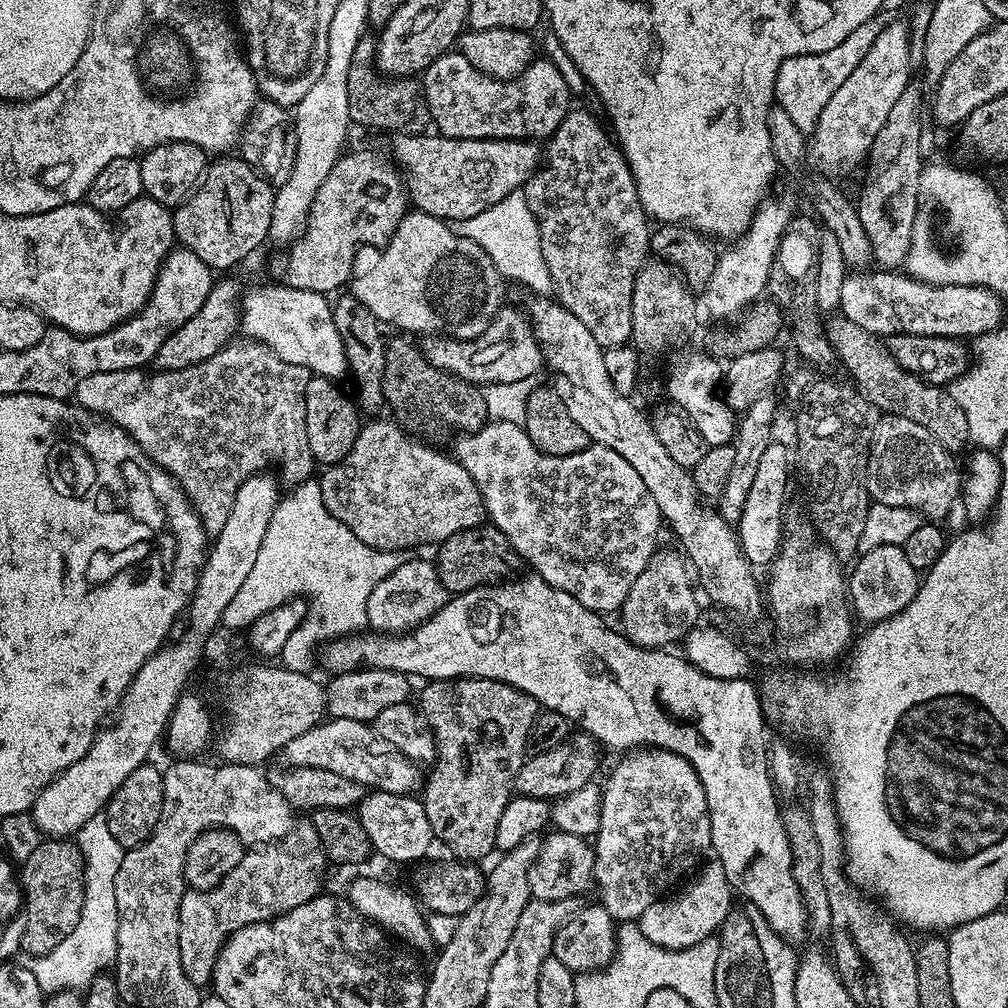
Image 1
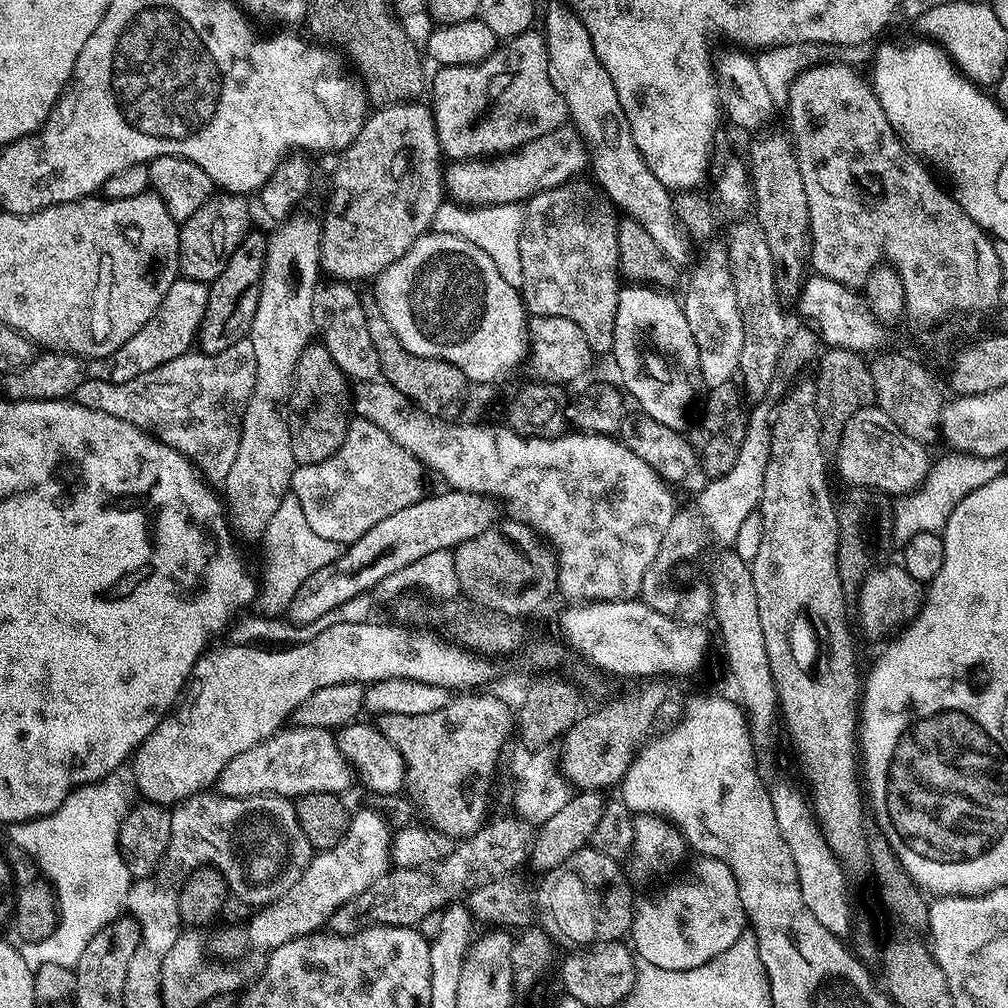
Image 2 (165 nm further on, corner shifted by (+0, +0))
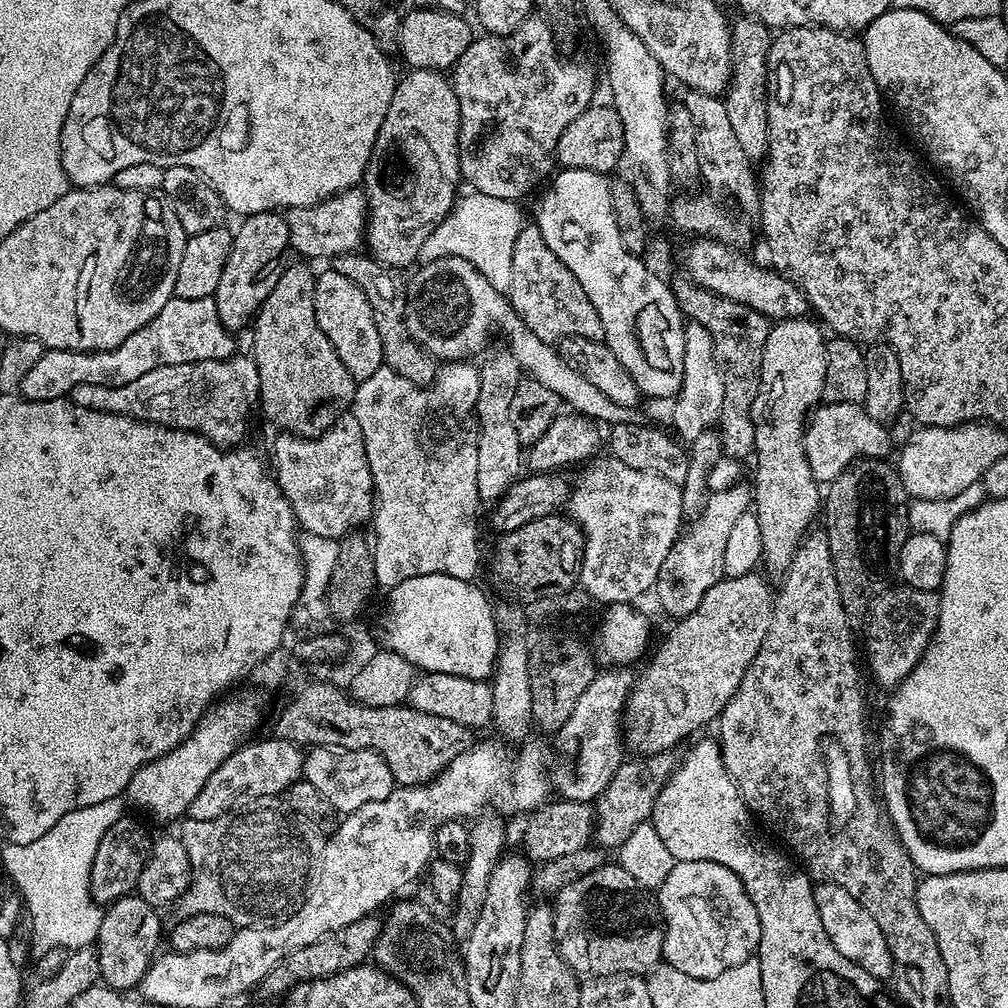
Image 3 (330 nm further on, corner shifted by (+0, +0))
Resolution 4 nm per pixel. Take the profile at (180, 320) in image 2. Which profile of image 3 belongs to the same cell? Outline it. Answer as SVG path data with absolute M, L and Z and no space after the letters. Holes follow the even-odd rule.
M173 295L170 302L166 302L166 306L162 306L162 310L158 310L158 314L154 314L154 318L150 318L150 322L146 322L146 326L142 326L142 330L134 330L134 334L130 334L130 338L126 338L126 342L122 342L117 348L111 348L109 352L75 352L74 350L58 350L53 348L46 350L42 354L42 358L38 358L38 362L33 368L26 373L26 378L22 378L18 392L23 399L33 400L34 402L46 402L47 400L63 400L74 390L74 386L82 386L83 384L109 384L110 386L122 386L126 382L135 382L138 378L142 378L142 374L150 374L150 370L158 370L158 366L178 366L179 364L189 364L190 362L206 362L207 360L229 360L237 351L233 333L226 330L226 326L222 326L222 322L218 318L218 310L213 297L206 298L182 298Z

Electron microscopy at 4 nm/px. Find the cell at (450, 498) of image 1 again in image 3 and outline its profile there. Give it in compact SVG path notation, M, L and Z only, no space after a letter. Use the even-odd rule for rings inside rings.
M350 414L339 416L336 421L325 430L322 435L309 438L307 436L296 436L292 432L280 432L277 435L276 445L273 446L272 452L276 455L276 468L274 464L274 475L276 483L280 485L280 489L284 491L285 498L290 502L292 513L296 515L296 523L304 532L310 534L322 534L322 538L334 538L340 540L353 530L359 529L359 524L367 525L371 521L374 511L374 489L372 487L372 475L370 474L370 466L366 462L366 450L362 442L362 426L358 426L358 418L354 418Z

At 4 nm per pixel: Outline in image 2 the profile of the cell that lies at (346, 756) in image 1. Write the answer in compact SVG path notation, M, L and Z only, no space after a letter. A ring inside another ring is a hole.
M285 726L280 731L275 732L270 738L266 738L262 742L258 742L258 746L250 746L250 750L246 750L246 754L238 754L238 758L234 758L234 762L230 762L226 766L226 770L222 770L222 774L218 774L214 788L221 796L229 796L230 798L242 798L243 796L286 796L295 798L302 794L310 794L311 792L335 792L343 793L344 788L344 768L346 772L346 761L336 748L335 735L326 728L301 728L299 726Z

